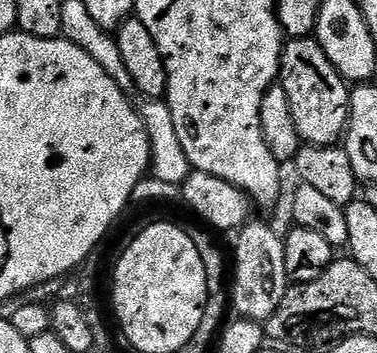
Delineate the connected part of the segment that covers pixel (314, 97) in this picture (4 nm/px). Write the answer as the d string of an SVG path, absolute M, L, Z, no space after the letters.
M314 36L288 40L279 60L278 80L289 95L293 107L293 123L297 123L300 138L308 145L333 145L346 134L351 114L349 82L329 63L329 55L321 51Z

